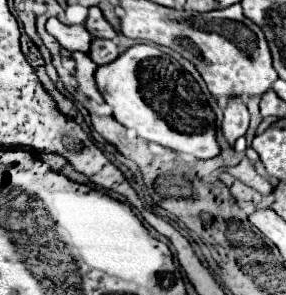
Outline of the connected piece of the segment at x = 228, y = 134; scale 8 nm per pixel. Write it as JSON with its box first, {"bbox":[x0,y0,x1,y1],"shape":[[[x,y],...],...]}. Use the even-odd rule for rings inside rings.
{"bbox":[221,98,249,146],"shape":[[[231,98],[225,108],[225,116],[223,116],[223,124],[221,124],[223,138],[229,142],[229,146],[233,146],[235,140],[247,132],[247,126],[249,126],[247,106],[243,104],[241,98]]]}

